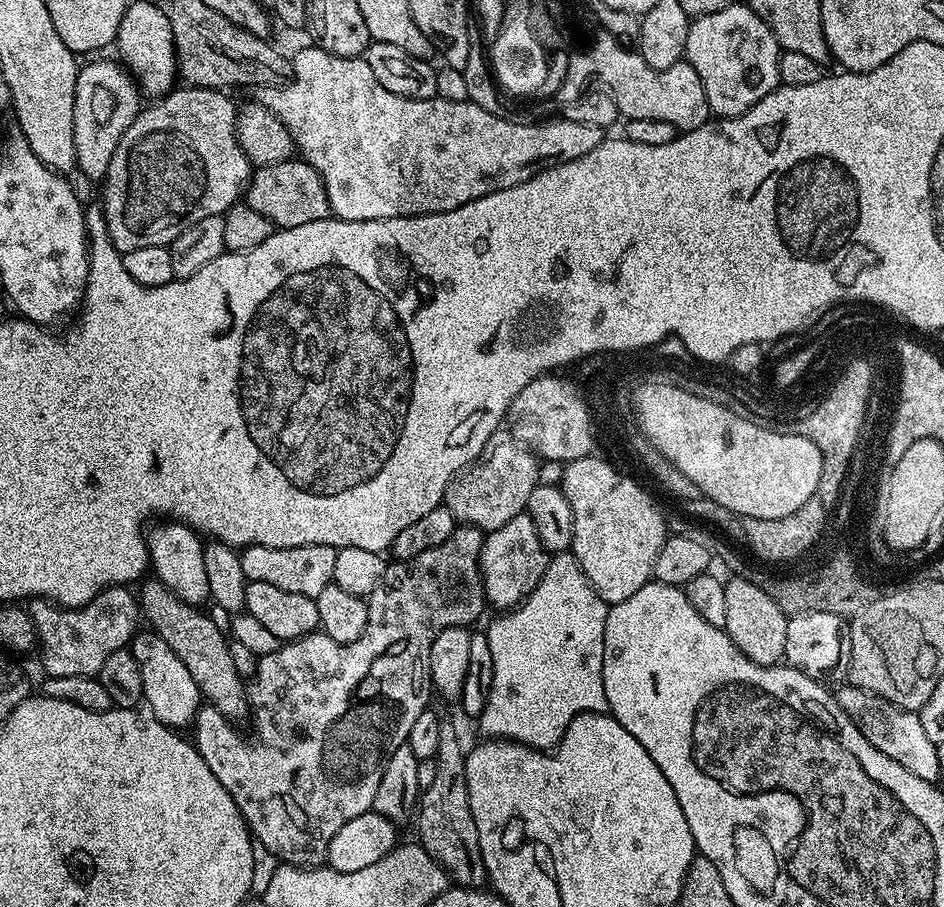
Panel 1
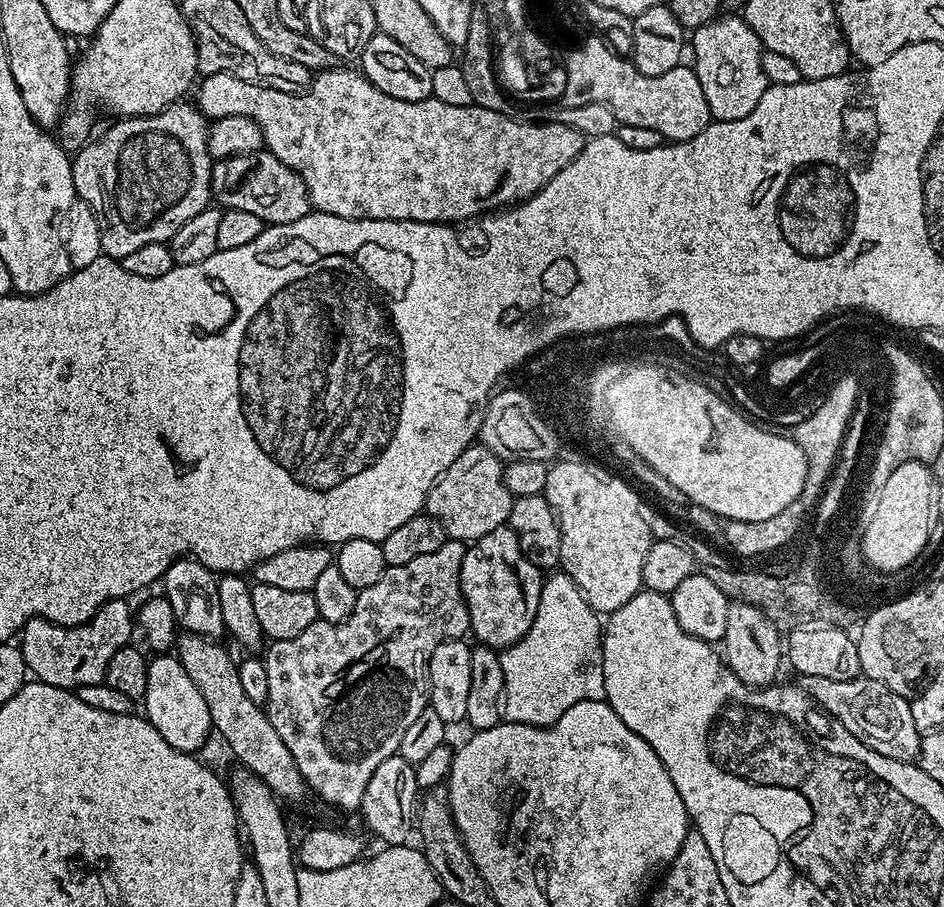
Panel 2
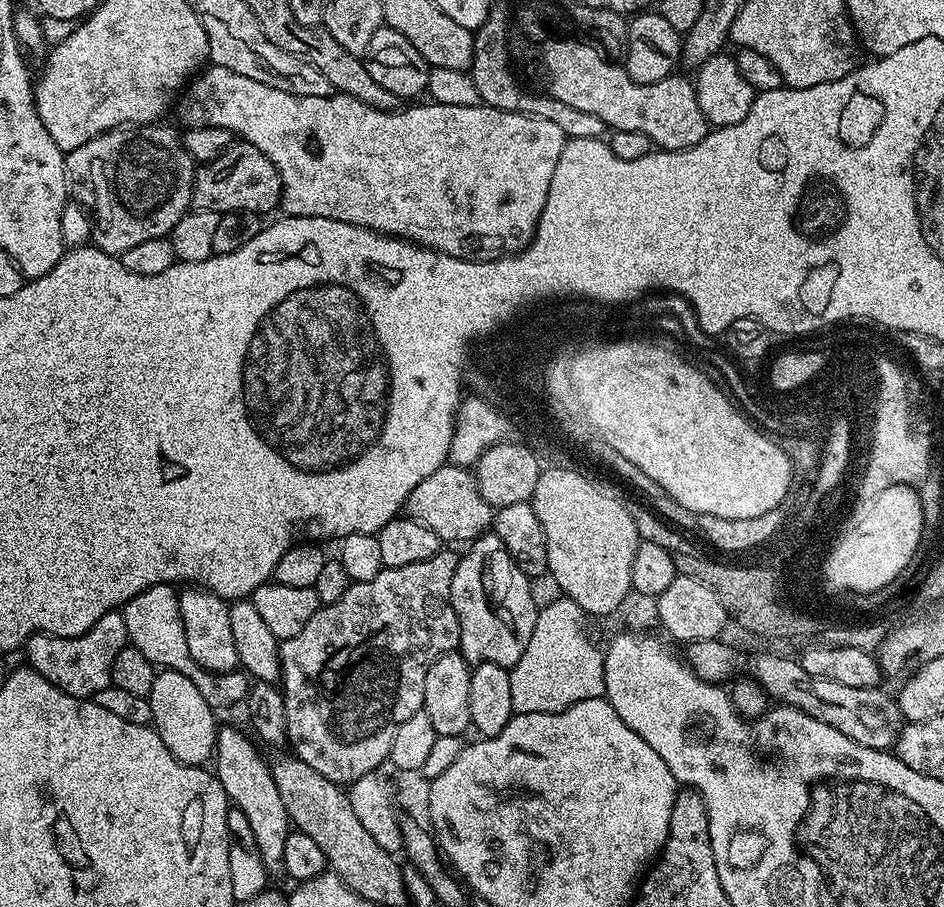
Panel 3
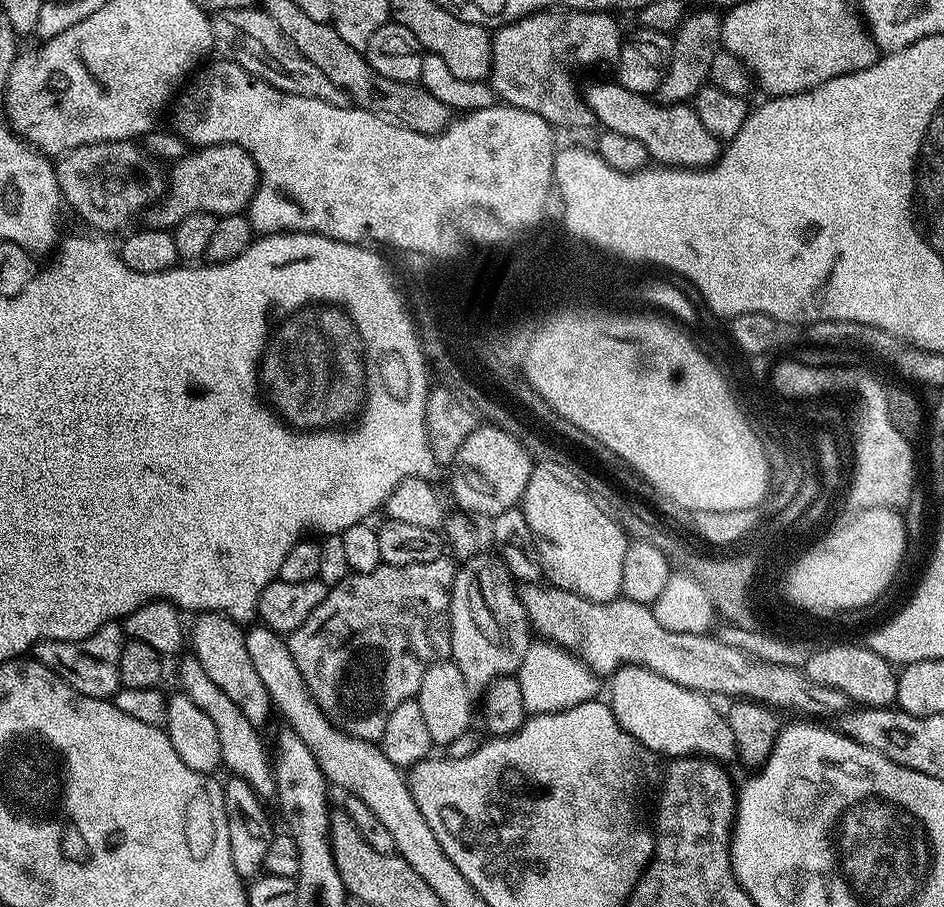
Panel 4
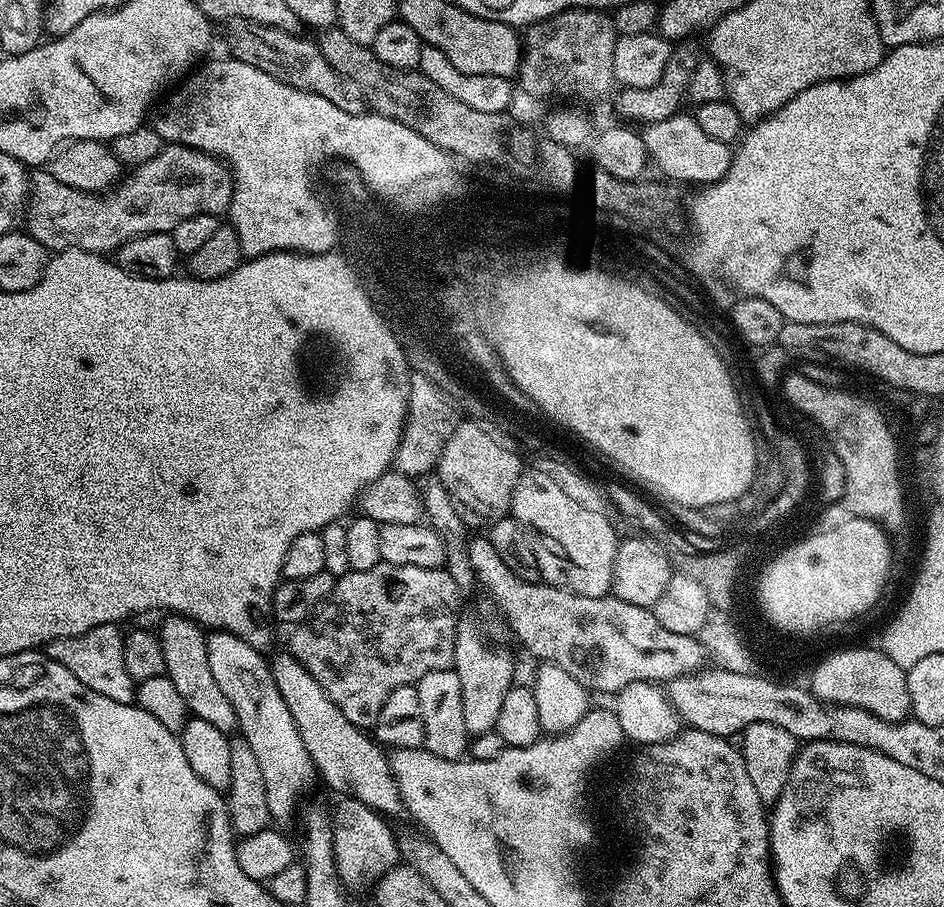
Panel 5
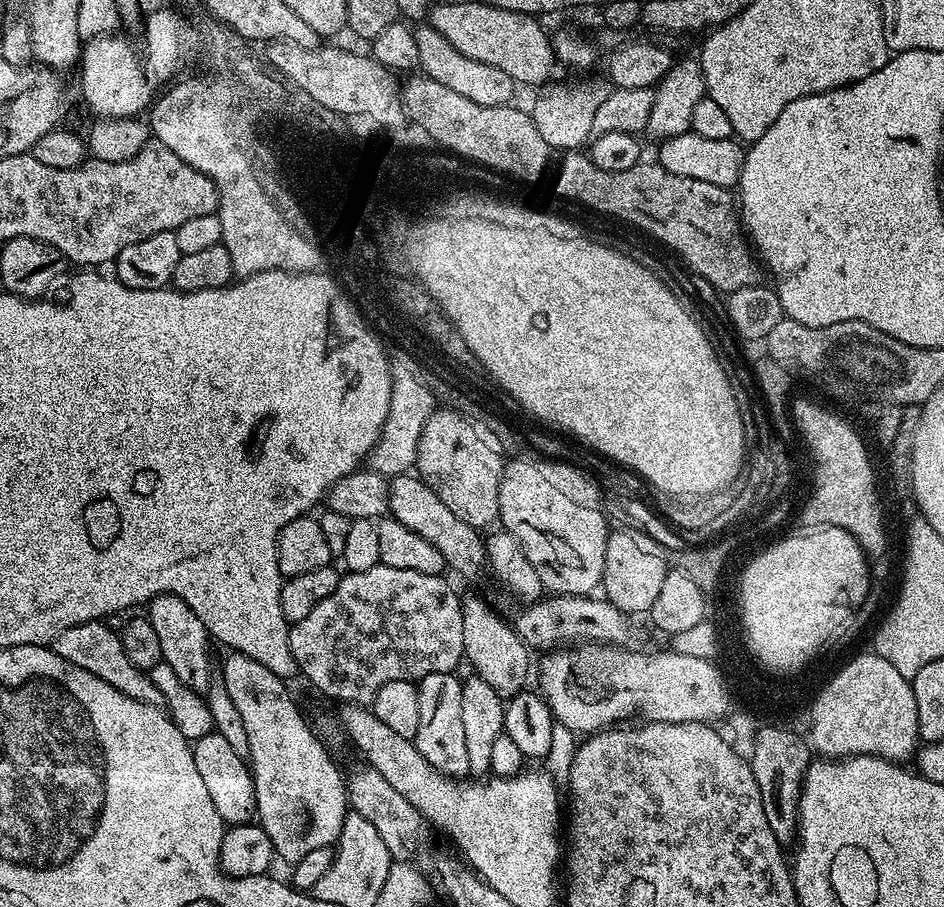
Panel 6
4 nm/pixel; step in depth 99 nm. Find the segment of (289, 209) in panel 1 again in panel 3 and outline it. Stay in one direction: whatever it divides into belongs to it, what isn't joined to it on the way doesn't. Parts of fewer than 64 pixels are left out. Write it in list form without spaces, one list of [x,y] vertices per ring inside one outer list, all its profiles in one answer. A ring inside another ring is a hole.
[[[234,142],[225,152],[218,154],[218,158],[197,167],[192,208],[221,214],[234,210],[267,214],[280,208],[281,192],[282,182],[274,162],[270,162],[270,158],[266,158],[258,146]]]

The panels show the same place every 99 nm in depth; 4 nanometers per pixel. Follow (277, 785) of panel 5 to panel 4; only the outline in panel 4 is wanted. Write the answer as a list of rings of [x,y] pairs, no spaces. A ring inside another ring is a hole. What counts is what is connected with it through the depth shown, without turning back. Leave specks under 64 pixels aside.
[[[201,612],[193,620],[196,621],[192,624],[192,636],[190,632],[191,655],[202,662],[202,670],[206,670],[214,686],[218,686],[222,694],[227,694],[230,702],[234,702],[252,724],[264,726],[274,709],[270,694],[266,694],[266,686],[262,686],[262,678],[258,678],[254,664],[250,662],[250,654],[246,651],[245,629],[221,612]]]

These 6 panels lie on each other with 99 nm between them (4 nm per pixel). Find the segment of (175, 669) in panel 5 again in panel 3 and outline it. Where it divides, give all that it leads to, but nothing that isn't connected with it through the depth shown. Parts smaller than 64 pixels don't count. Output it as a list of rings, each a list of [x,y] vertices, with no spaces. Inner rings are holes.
[[[221,727],[217,731],[214,775],[227,794],[231,807],[242,810],[242,814],[246,814],[250,821],[250,830],[254,830],[254,838],[258,841],[258,850],[262,853],[262,862],[266,870],[269,874],[280,874],[284,872],[290,821],[286,814],[286,806],[282,806],[282,798],[278,795],[278,786],[272,777],[269,761],[260,757],[260,752],[256,749],[257,741],[249,736],[236,728]]]

